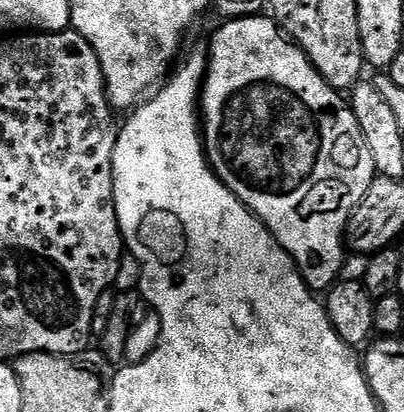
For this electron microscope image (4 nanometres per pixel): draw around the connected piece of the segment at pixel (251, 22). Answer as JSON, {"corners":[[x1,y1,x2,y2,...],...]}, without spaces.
{"corners":[[271,17,265,18,236,18,228,22,212,38,212,51,206,54,206,73,200,96,199,113,202,115,202,137,204,140,204,154,212,170,238,200,248,210,259,218,260,223,270,230,279,244,296,264,296,269,304,277,304,282,313,292,327,292,336,285,340,270,343,268,346,257,346,231,348,221,354,208,366,196,373,178,377,177,374,160,368,158,368,149,360,137,358,120,352,118,351,105,345,95,339,90,330,88,326,80,312,66,312,61,300,50,295,42,289,40,282,33,279,25]]}

